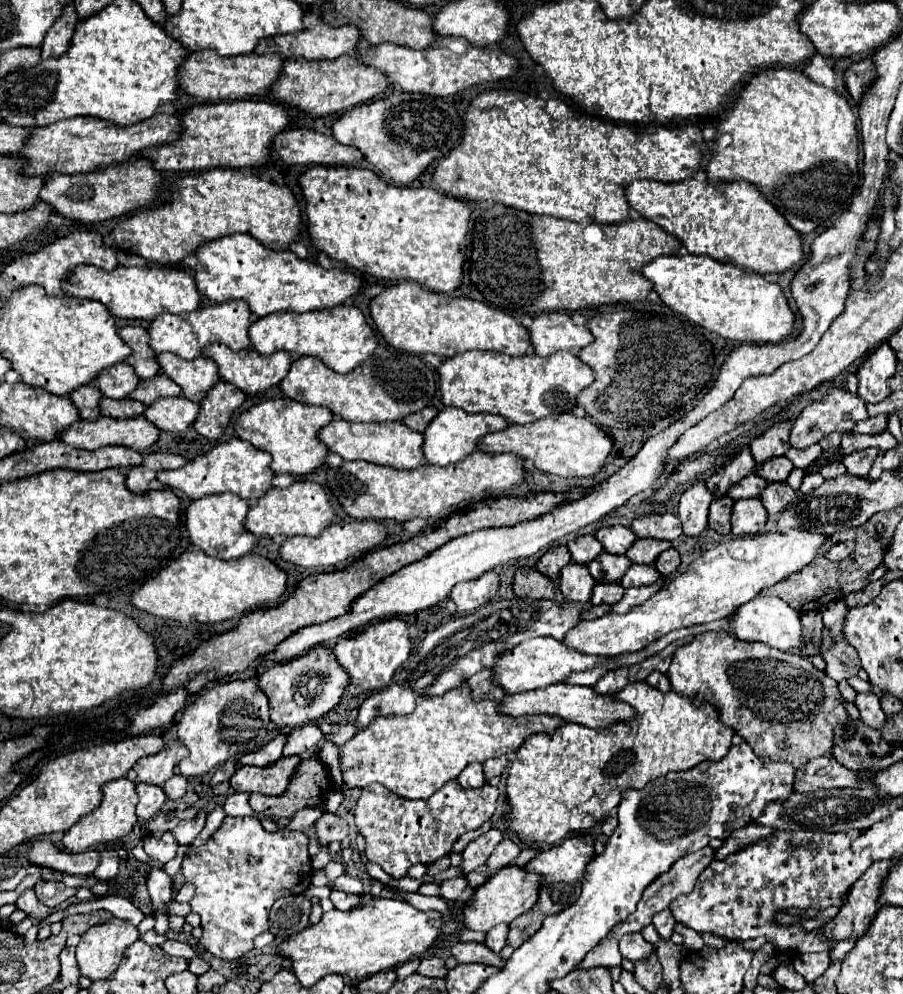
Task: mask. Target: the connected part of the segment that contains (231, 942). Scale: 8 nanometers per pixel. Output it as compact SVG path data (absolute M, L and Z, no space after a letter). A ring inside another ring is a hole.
M226 816L206 844L186 852L182 874L196 886L190 906L192 912L202 918L200 944L216 958L234 960L254 950L254 938L268 930L266 918L278 896L302 894L310 886L312 866L308 856L308 836L288 828L270 834L254 816ZM250 854L260 858L258 866L246 862Z

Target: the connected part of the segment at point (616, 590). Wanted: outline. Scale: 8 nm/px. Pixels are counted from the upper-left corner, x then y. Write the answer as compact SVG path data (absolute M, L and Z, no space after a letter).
M612 582L612 584L596 584L592 588L592 604L598 606L598 604L616 604L624 594L624 588L618 584L618 582Z

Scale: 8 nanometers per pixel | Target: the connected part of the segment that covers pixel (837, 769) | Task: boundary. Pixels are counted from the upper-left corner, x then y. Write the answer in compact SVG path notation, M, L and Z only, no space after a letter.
M820 756L806 762L796 770L794 790L796 792L814 792L824 788L846 788L856 786L858 778L854 770L848 770L836 762L832 756Z

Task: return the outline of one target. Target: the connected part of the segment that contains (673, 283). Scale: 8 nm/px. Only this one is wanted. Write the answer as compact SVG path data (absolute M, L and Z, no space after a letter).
M672 254L660 256L648 262L642 270L654 290L658 292L662 304L672 312L690 322L692 325L702 326L708 332L714 332L726 340L740 342L740 344L766 344L766 342L780 342L784 340L794 328L794 314L784 298L782 288L776 282L768 282L754 272L746 272L732 264L720 264L708 256L692 256L692 254Z

